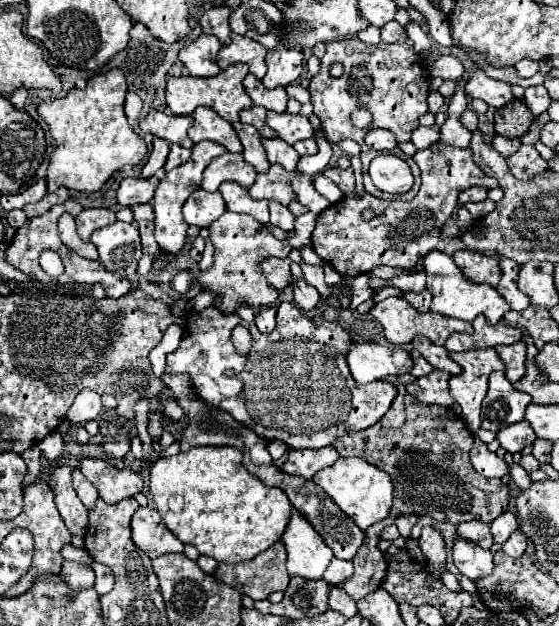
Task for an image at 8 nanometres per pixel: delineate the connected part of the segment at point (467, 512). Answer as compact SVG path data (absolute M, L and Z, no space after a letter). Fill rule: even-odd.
M398 386L398 396L380 422L376 422L368 430L346 432L344 436L336 438L336 442L332 446L338 450L340 456L358 456L358 458L370 462L372 466L384 470L386 474L390 474L392 484L394 484L394 502L392 502L388 524L392 524L392 520L400 514L416 514L416 516L426 514L434 520L450 522L450 524L468 522L472 518L490 524L508 508L510 496L508 496L508 488L502 484L502 480L484 478L472 468L472 464L468 460L468 450L472 448L472 442L474 442L472 432L454 414L454 410L436 406L436 404L418 402L416 398L412 398L406 392L404 386ZM446 452L452 452L452 460L446 460Z

